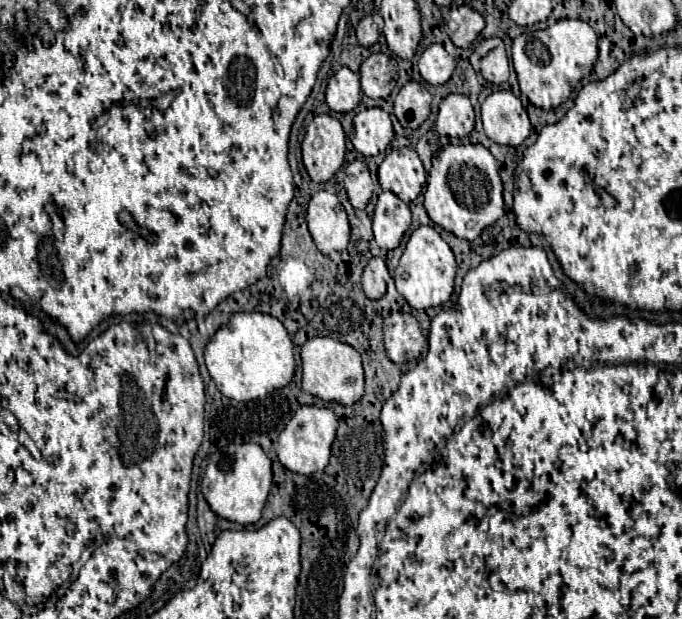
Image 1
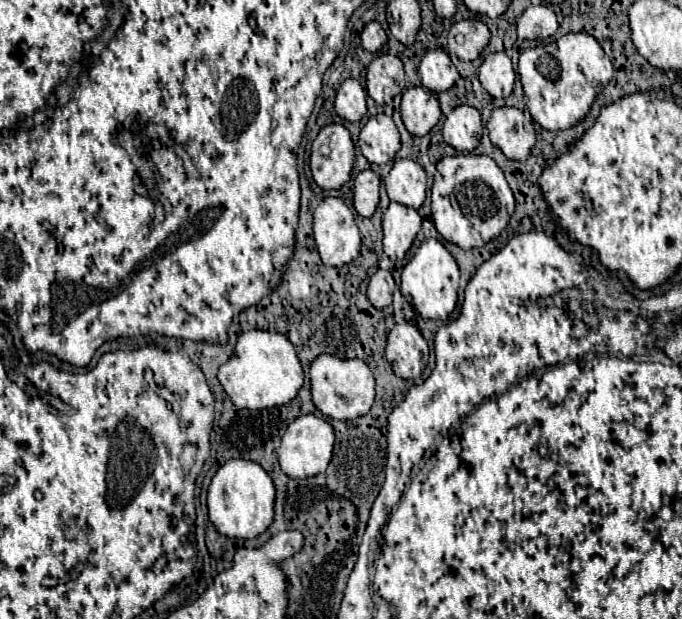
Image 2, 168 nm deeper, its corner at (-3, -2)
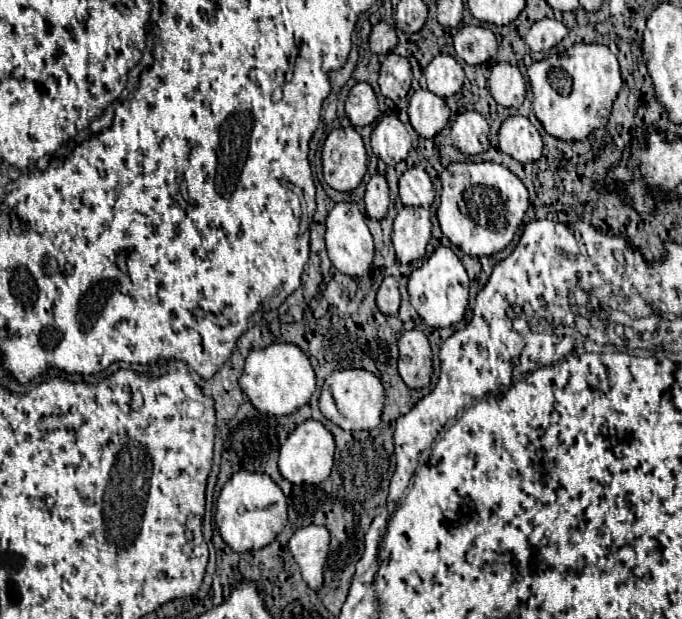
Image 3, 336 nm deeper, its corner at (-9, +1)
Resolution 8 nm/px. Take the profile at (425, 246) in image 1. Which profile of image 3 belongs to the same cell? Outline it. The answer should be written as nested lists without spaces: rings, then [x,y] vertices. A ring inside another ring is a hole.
[[[447,246],[435,248],[433,254],[419,268],[411,272],[407,288],[411,296],[411,306],[431,328],[453,326],[465,314],[467,296],[469,296],[469,278],[461,260]]]

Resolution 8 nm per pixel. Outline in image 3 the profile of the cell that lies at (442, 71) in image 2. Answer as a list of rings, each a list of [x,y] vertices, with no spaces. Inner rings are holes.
[[[439,54],[427,66],[425,78],[427,78],[427,88],[433,94],[437,94],[441,98],[449,98],[455,92],[459,92],[459,88],[463,86],[465,72],[453,56]]]

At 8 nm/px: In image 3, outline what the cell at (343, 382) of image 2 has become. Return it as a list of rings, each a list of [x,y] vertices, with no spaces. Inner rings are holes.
[[[351,368],[351,370],[335,370],[327,376],[321,396],[319,396],[319,410],[325,418],[333,424],[341,426],[343,430],[371,430],[381,422],[381,410],[385,402],[385,390],[379,378],[365,368]]]

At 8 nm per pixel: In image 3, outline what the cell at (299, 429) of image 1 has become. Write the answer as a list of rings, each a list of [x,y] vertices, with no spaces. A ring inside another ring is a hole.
[[[305,420],[289,434],[287,442],[281,446],[279,470],[283,478],[287,478],[293,484],[319,484],[329,476],[333,456],[335,456],[335,440],[331,432],[325,428],[325,424],[317,420]]]

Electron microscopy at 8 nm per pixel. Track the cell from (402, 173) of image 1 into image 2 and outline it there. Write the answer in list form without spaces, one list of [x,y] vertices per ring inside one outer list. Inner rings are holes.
[[[399,159],[389,171],[385,179],[385,187],[391,201],[419,209],[425,201],[427,177],[419,163],[409,159]]]

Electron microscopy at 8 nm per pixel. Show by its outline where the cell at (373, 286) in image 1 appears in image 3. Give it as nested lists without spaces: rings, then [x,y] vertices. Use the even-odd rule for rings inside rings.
[[[387,276],[377,290],[377,306],[383,314],[397,314],[399,310],[399,288],[393,276]]]

